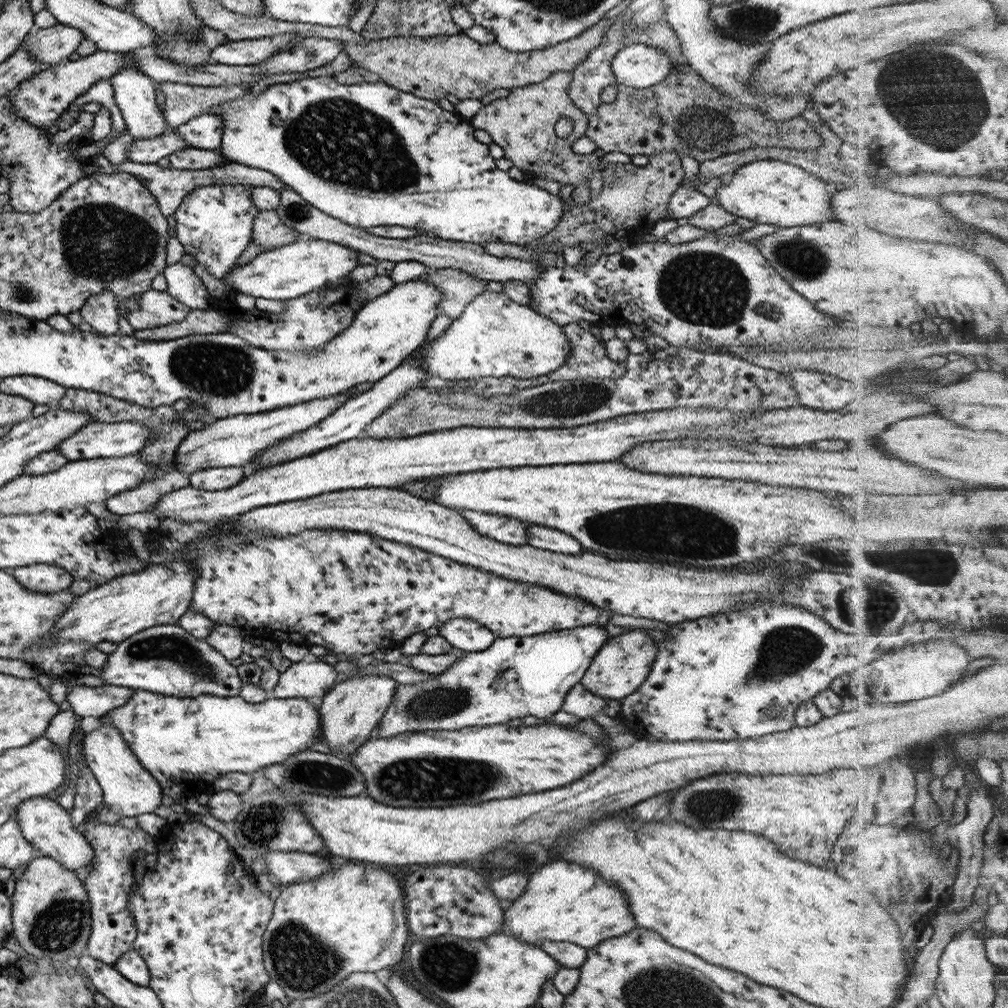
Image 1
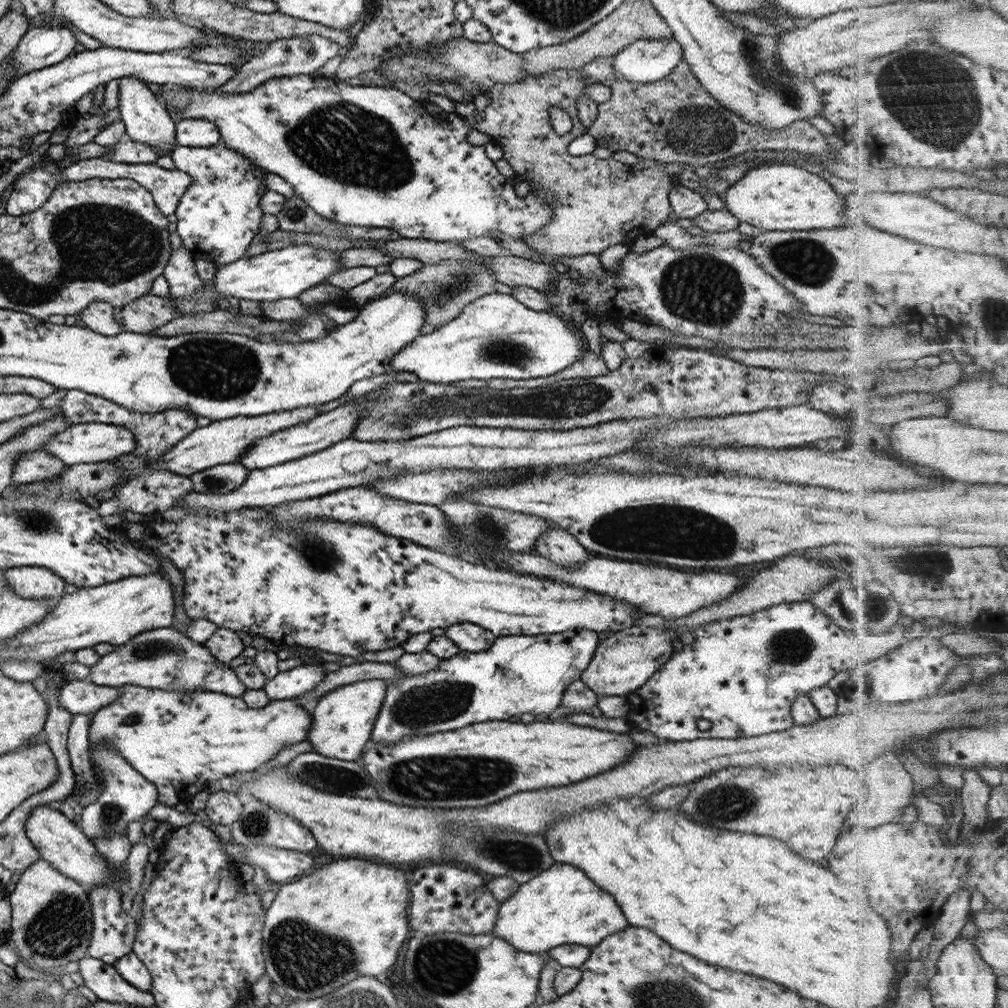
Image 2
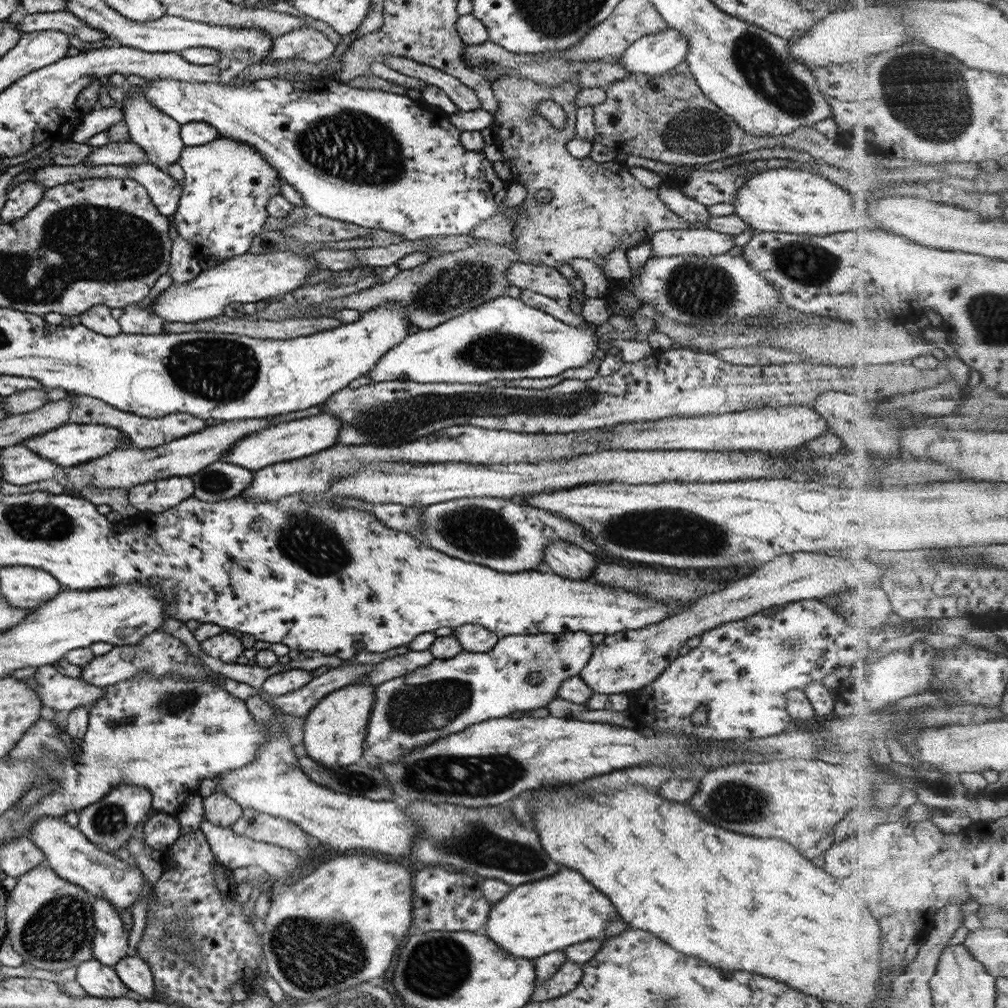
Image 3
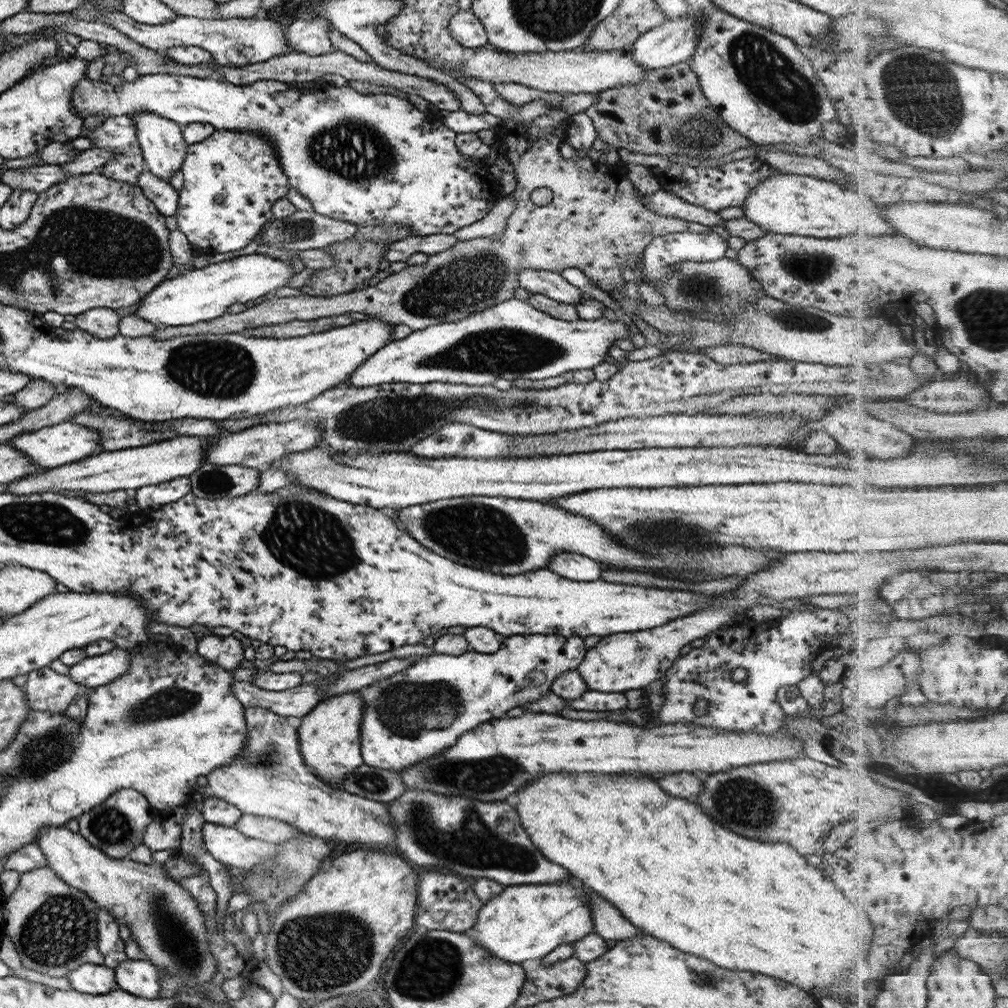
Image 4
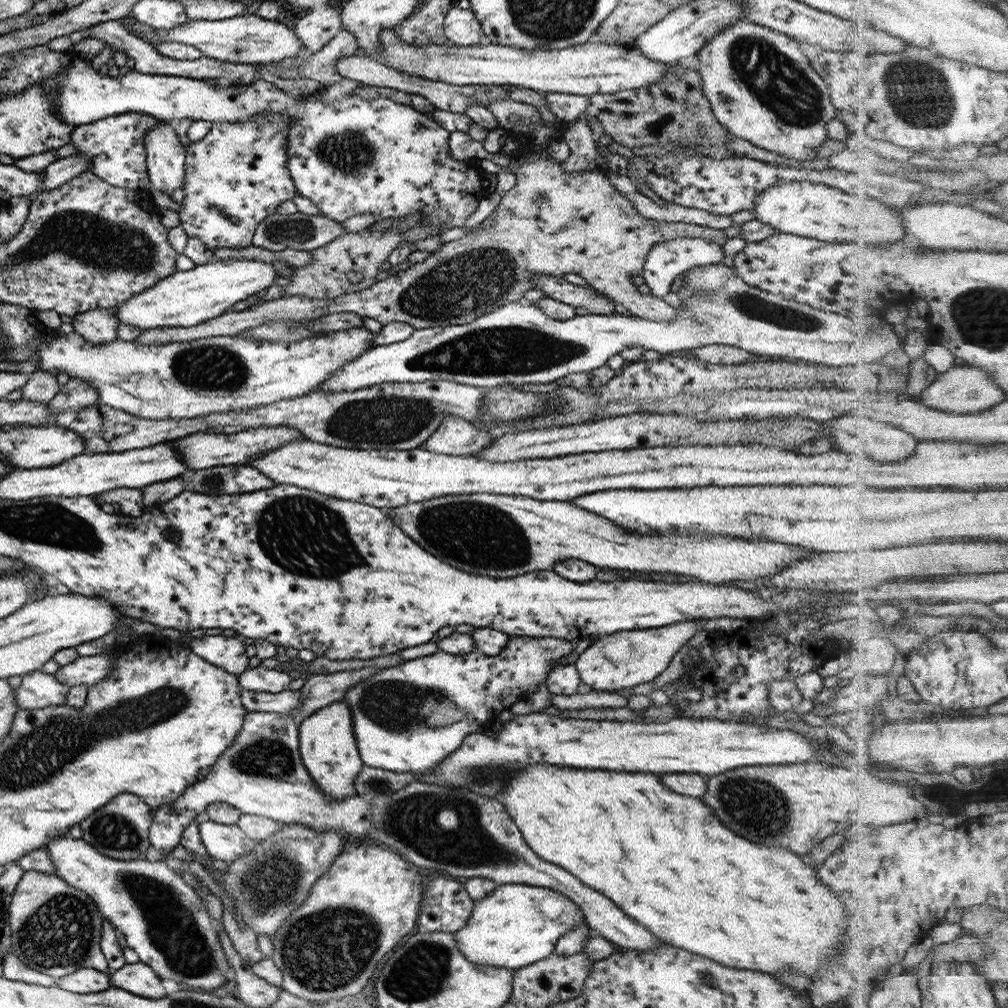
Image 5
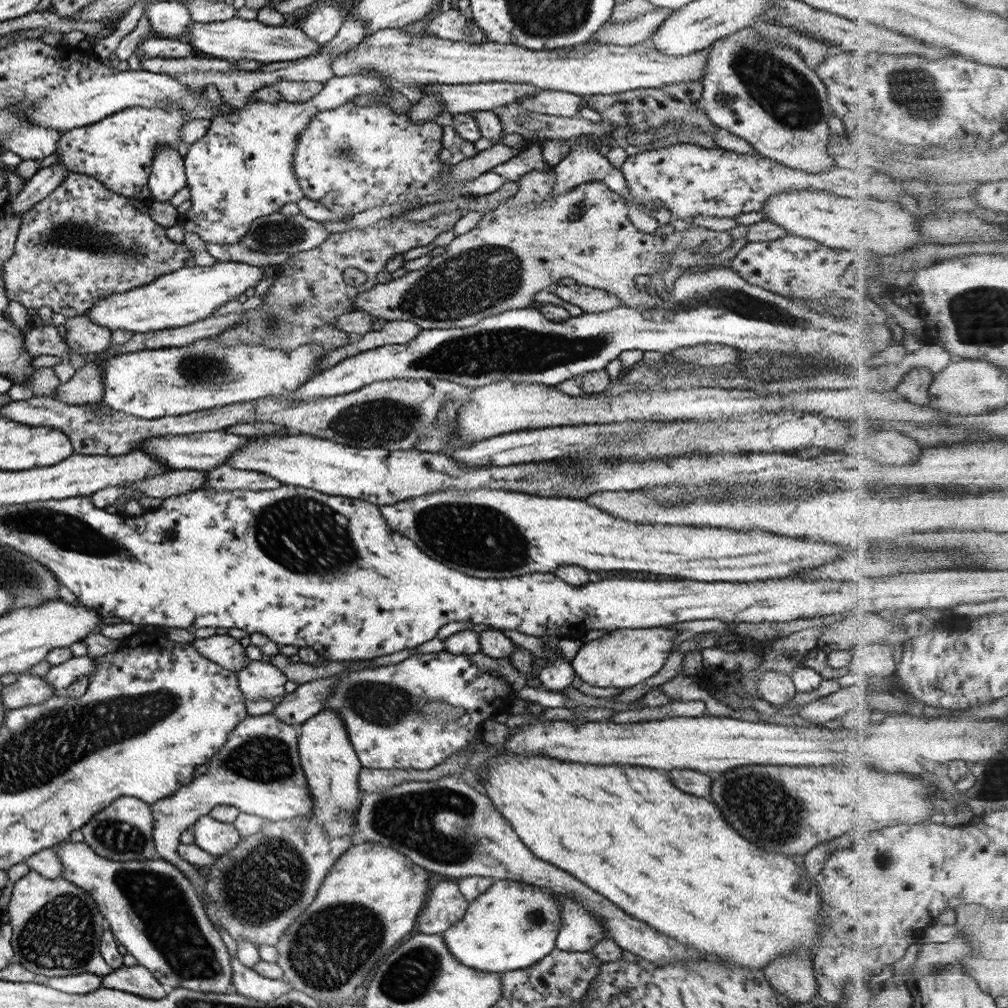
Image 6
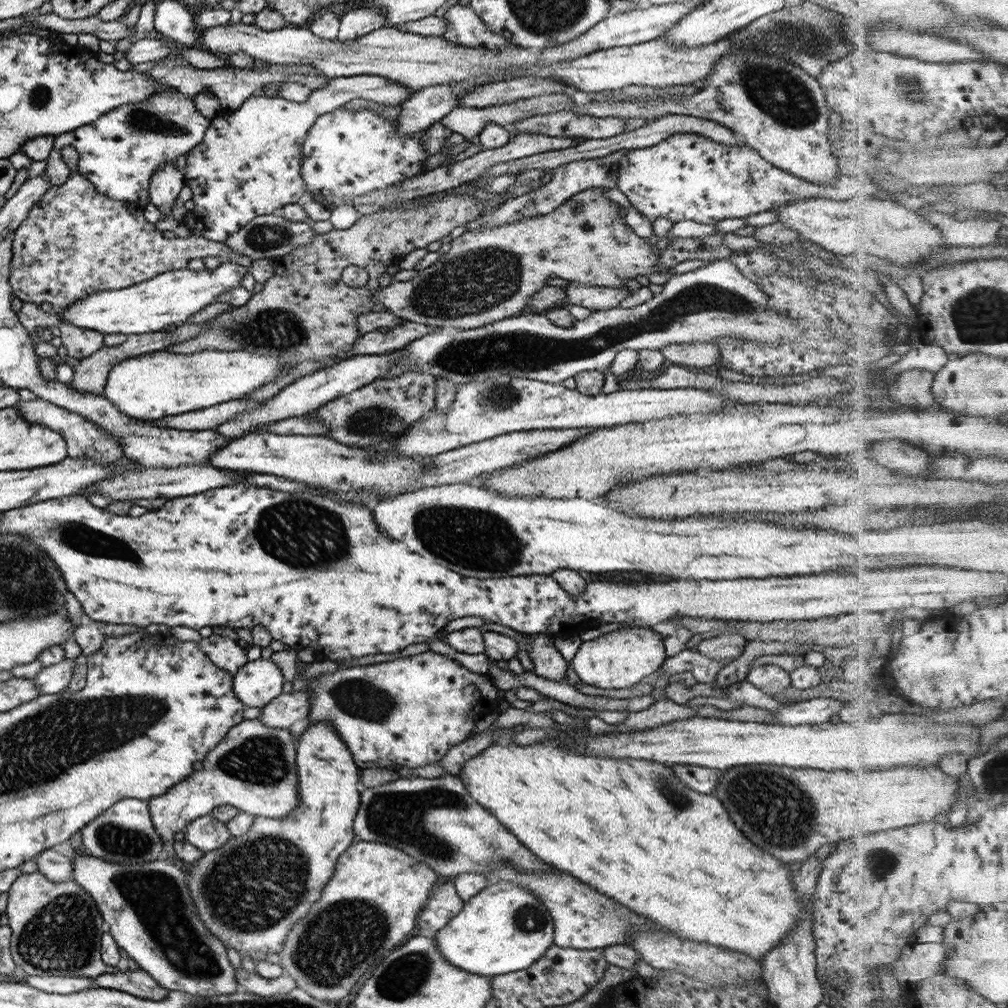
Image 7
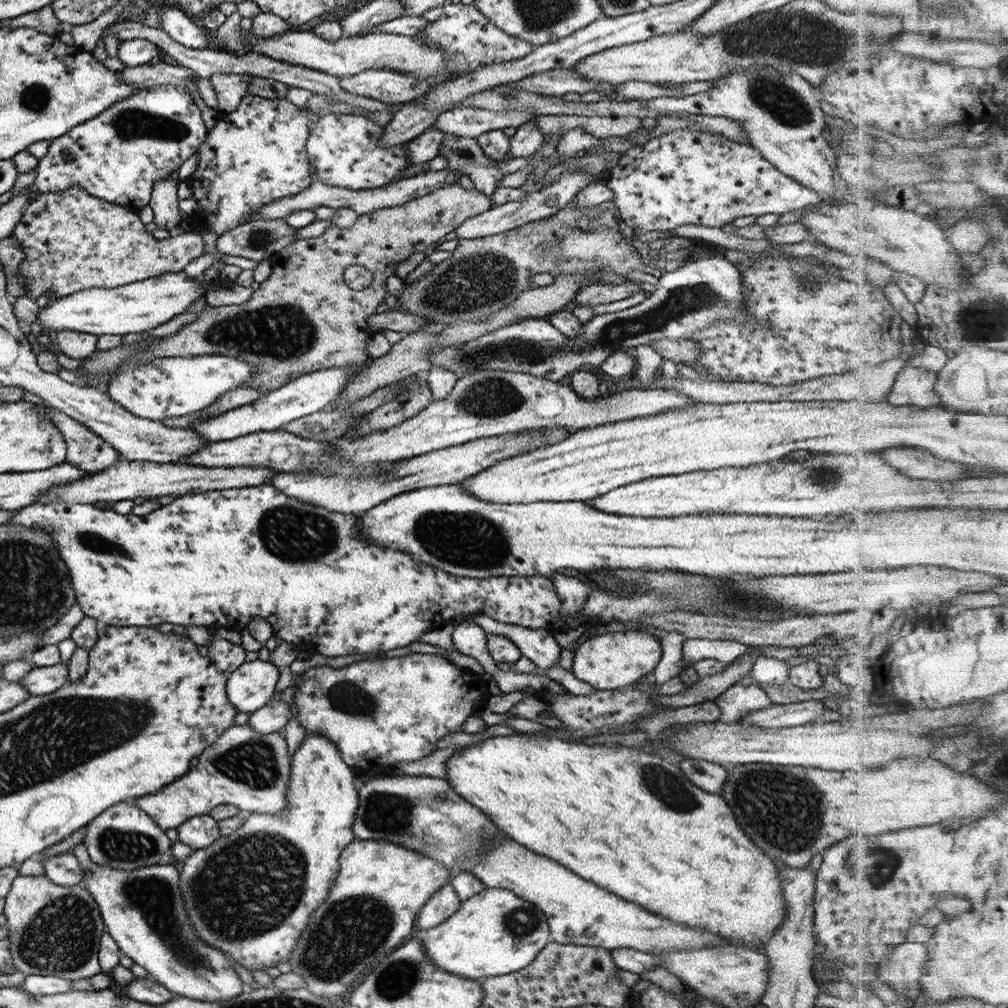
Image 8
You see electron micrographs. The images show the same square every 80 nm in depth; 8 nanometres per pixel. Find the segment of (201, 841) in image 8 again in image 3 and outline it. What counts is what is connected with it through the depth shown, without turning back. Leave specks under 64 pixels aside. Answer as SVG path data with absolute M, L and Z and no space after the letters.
M202 819L199 829L203 831L218 864L231 871L234 868L259 866L264 872L264 878L280 878L286 872L292 872L300 863L302 855L298 852L267 843L255 842L244 836L237 836L229 827L219 827Z

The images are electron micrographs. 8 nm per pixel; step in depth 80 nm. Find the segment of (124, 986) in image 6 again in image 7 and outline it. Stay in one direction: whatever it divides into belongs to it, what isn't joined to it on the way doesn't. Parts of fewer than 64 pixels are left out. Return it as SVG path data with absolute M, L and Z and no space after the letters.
M122 970L116 973L99 974L92 988L120 990L150 1001L160 1001L167 996L167 989L157 984L144 970Z

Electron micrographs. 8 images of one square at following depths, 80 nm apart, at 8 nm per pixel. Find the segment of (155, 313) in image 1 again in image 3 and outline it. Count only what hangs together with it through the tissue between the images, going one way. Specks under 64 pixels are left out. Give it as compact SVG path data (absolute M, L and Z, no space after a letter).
M137 303L124 306L118 323L123 334L157 335L164 326L164 320L152 311L151 303L147 306Z

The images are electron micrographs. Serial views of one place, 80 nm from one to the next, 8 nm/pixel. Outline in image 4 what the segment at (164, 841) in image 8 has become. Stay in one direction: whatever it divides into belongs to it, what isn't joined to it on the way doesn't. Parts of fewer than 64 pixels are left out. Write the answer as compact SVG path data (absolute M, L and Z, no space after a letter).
M119 789L100 805L90 808L78 818L78 833L91 846L107 856L116 859L127 858L127 853L133 850L133 847L143 844L142 834L147 824L152 822L153 812L143 794L133 789Z

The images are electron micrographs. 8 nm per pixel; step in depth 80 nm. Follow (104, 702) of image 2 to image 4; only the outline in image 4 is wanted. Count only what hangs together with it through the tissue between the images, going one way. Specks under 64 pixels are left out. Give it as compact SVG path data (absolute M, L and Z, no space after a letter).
M49 667L31 670L22 687L28 706L33 711L62 712L73 700L82 694L87 699L89 688L71 682L65 675L55 673Z

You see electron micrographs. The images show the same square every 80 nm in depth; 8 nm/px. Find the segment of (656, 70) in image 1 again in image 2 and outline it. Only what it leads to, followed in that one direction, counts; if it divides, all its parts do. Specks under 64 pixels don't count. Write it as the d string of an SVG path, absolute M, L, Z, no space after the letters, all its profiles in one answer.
M674 38L635 40L609 59L616 78L641 85L662 80L681 60L683 60L681 47Z

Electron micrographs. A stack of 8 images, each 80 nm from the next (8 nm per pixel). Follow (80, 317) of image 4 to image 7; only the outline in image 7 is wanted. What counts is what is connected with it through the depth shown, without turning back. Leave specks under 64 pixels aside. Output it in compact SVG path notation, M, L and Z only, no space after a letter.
M61 321L57 326L61 346L70 357L87 358L102 348L104 334L101 331L81 328L65 321Z

